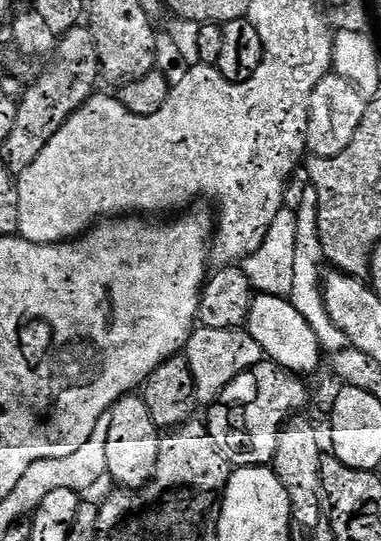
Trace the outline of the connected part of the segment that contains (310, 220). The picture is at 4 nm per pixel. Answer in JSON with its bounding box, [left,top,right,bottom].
[288,186,347,354]

